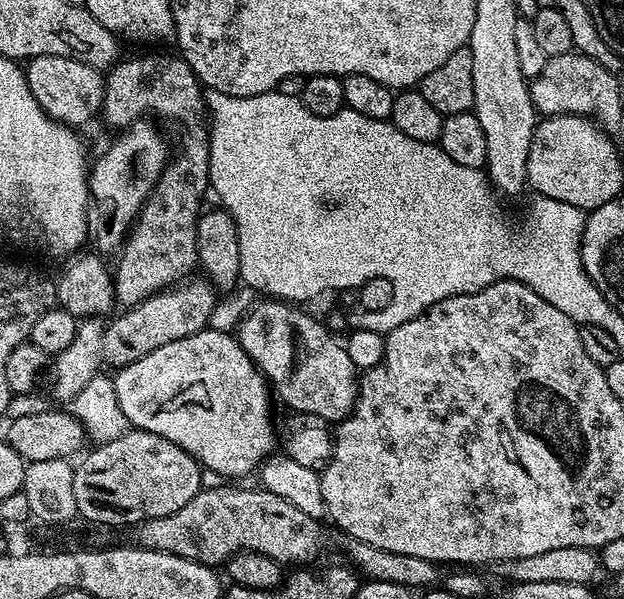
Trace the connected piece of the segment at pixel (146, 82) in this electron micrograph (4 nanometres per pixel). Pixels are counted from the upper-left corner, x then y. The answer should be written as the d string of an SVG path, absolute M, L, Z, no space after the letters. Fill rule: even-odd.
M154 50L151 56L130 56L119 59L114 67L109 69L104 76L104 87L102 90L102 106L100 109L101 119L106 119L108 123L114 127L114 130L121 130L133 124L135 120L143 118L153 118L155 121L163 122L167 120L170 124L182 124L178 128L178 153L169 157L166 169L160 174L154 189L150 191L150 196L142 204L142 208L138 211L138 218L134 221L128 235L124 240L124 247L117 253L118 265L113 265L112 275L114 277L114 299L123 309L136 308L140 302L144 302L148 298L152 298L156 293L161 292L167 288L175 287L179 282L187 279L191 275L193 268L199 267L198 251L196 250L196 226L198 225L198 217L203 211L204 203L202 199L205 198L206 192L208 196L208 189L210 188L210 133L208 131L208 109L204 99L203 85L198 83L198 76L188 66L188 62L183 60L181 55L173 54L169 56L168 53L162 52L166 50Z

